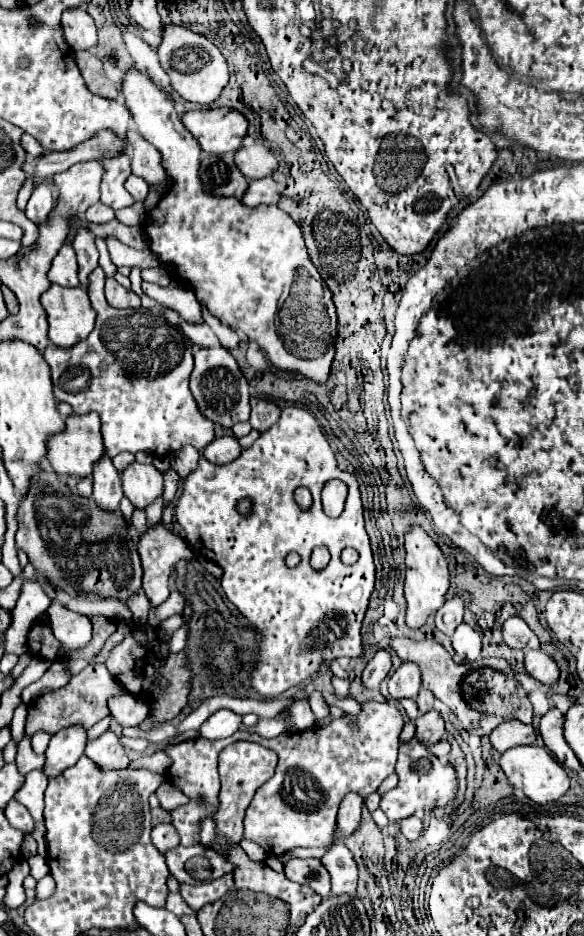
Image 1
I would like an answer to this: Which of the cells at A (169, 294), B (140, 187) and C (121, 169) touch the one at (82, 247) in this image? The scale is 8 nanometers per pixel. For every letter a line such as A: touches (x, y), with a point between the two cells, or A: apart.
A: apart
B: apart
C: apart

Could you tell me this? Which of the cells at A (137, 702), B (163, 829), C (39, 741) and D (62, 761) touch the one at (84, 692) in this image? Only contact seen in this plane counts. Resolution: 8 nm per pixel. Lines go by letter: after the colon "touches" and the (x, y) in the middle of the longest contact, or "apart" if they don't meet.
A: touches (112, 698)
B: apart
C: touches (42, 730)
D: touches (70, 726)

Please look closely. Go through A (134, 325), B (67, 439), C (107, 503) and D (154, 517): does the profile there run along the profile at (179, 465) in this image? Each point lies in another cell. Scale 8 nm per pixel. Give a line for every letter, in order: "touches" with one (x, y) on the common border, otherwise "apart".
A: touches (186, 446)
B: apart
C: apart
D: apart

